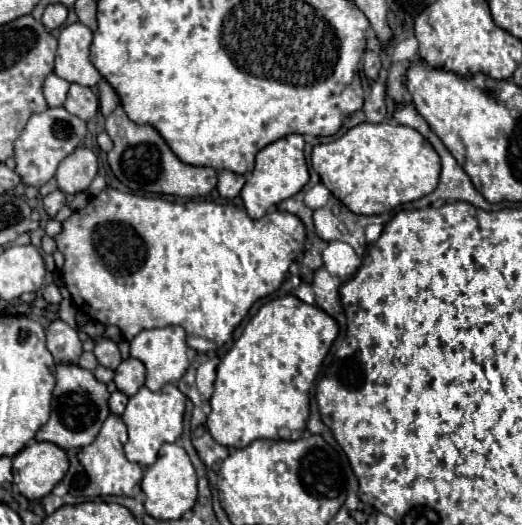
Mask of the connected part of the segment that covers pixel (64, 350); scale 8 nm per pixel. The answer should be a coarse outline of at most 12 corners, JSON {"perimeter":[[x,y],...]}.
{"perimeter":[[60,319],[46,329],[56,363],[74,365],[82,355],[78,331]]}

